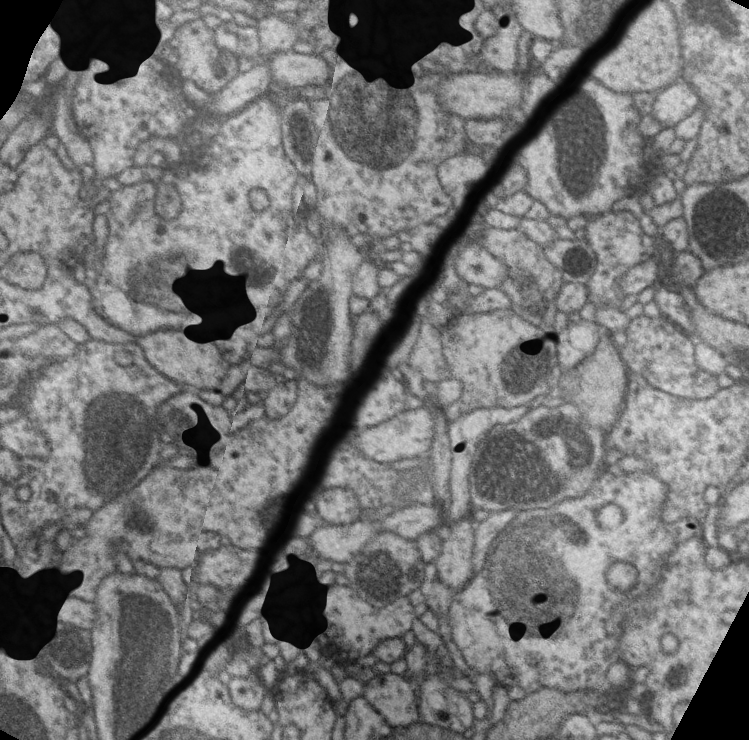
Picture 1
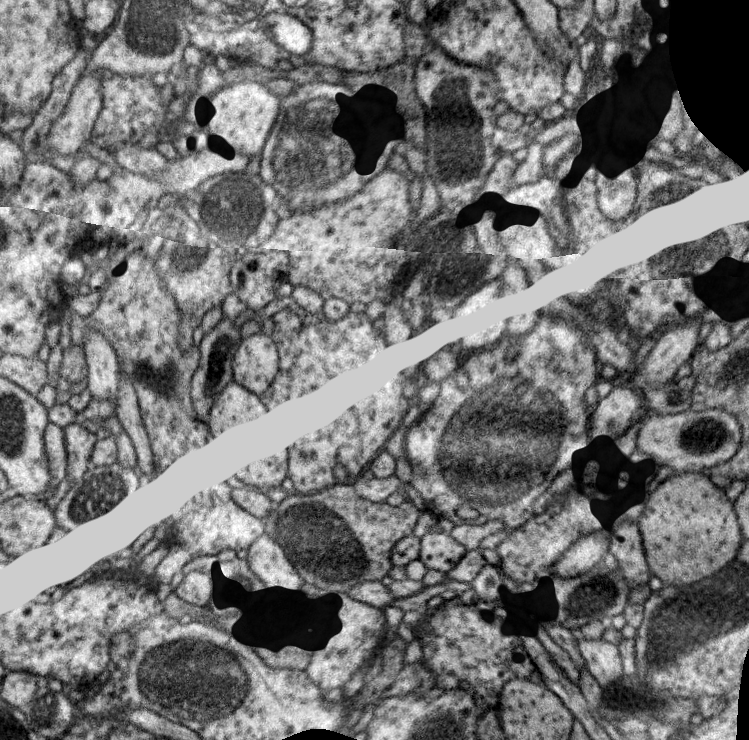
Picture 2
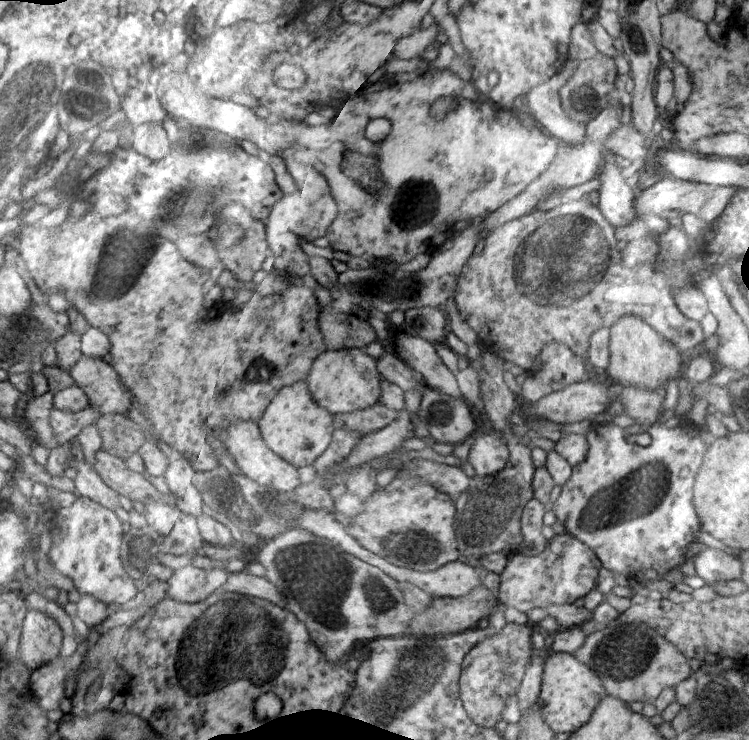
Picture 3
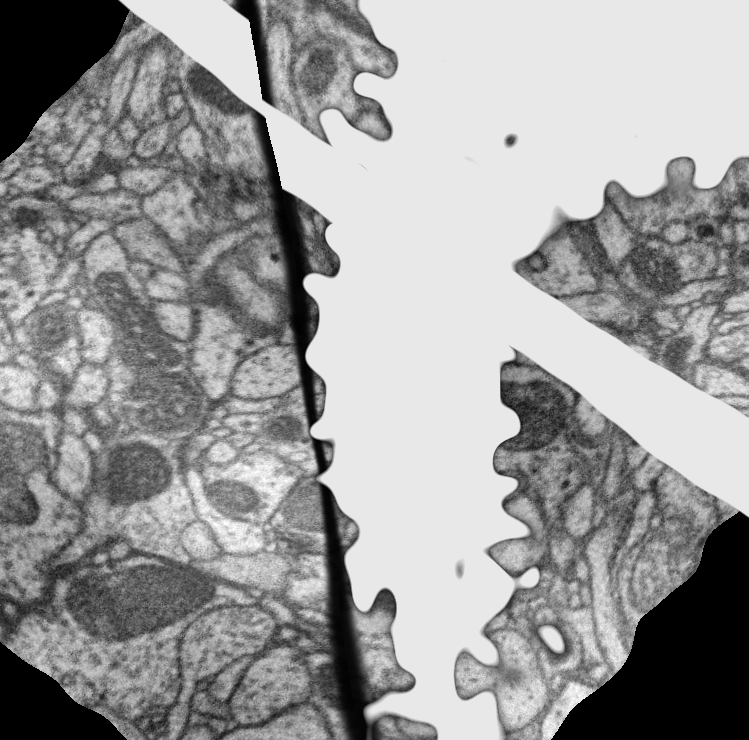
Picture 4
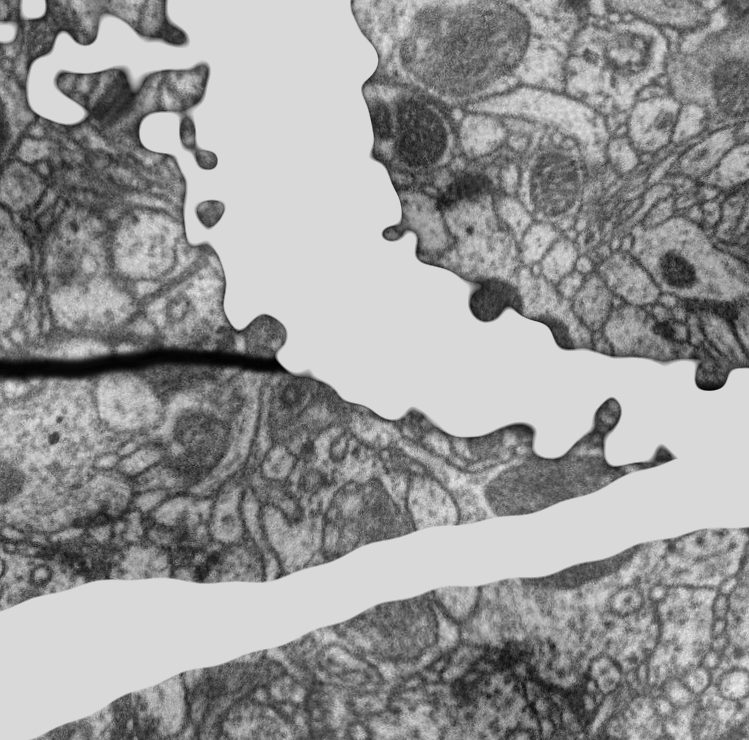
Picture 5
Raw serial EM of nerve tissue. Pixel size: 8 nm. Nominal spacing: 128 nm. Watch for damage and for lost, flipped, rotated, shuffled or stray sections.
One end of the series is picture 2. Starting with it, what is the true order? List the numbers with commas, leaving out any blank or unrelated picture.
2, 5, 1, 3, 4

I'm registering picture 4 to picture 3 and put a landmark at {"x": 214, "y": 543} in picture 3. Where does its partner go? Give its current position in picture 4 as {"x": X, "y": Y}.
{"x": 75, "y": 378}

